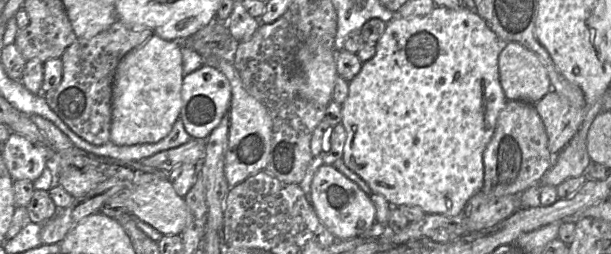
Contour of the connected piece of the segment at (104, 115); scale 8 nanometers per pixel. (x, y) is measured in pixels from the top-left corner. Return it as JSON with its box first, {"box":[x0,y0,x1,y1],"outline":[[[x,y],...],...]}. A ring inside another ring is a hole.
{"box":[42,21,152,145],"outline":[[[116,21],[109,28],[90,37],[76,38],[61,56],[62,79],[54,90],[42,93],[48,106],[78,136],[94,145],[110,141],[112,120],[112,82],[119,61],[143,45],[152,31]]]}

